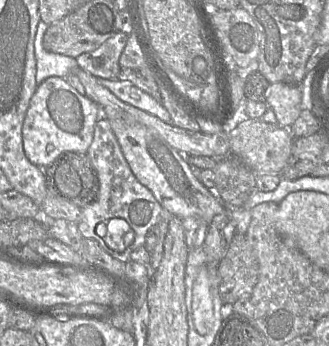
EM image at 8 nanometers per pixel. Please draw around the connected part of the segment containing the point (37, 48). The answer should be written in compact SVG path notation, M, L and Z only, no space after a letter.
M42 20L37 25L34 39L34 54L36 60L36 84L41 84L48 77L61 77L75 73L79 68L75 58L49 52L43 47L43 36L48 25Z

